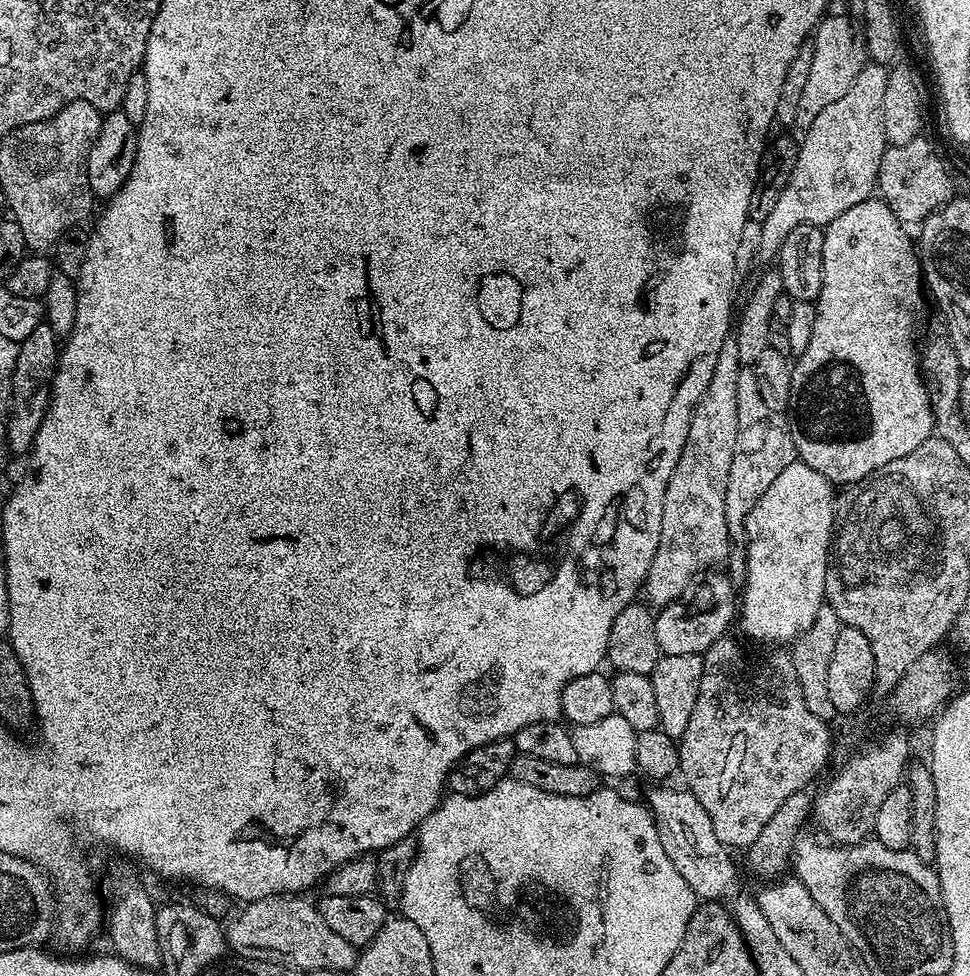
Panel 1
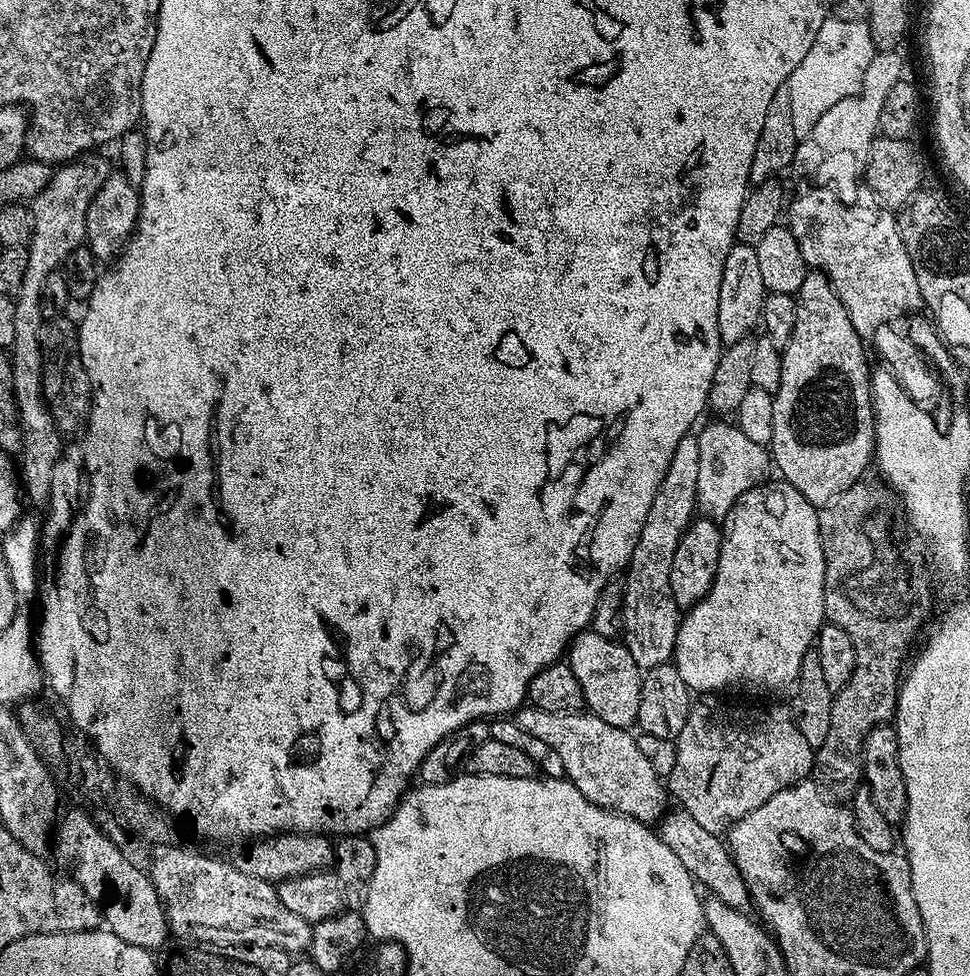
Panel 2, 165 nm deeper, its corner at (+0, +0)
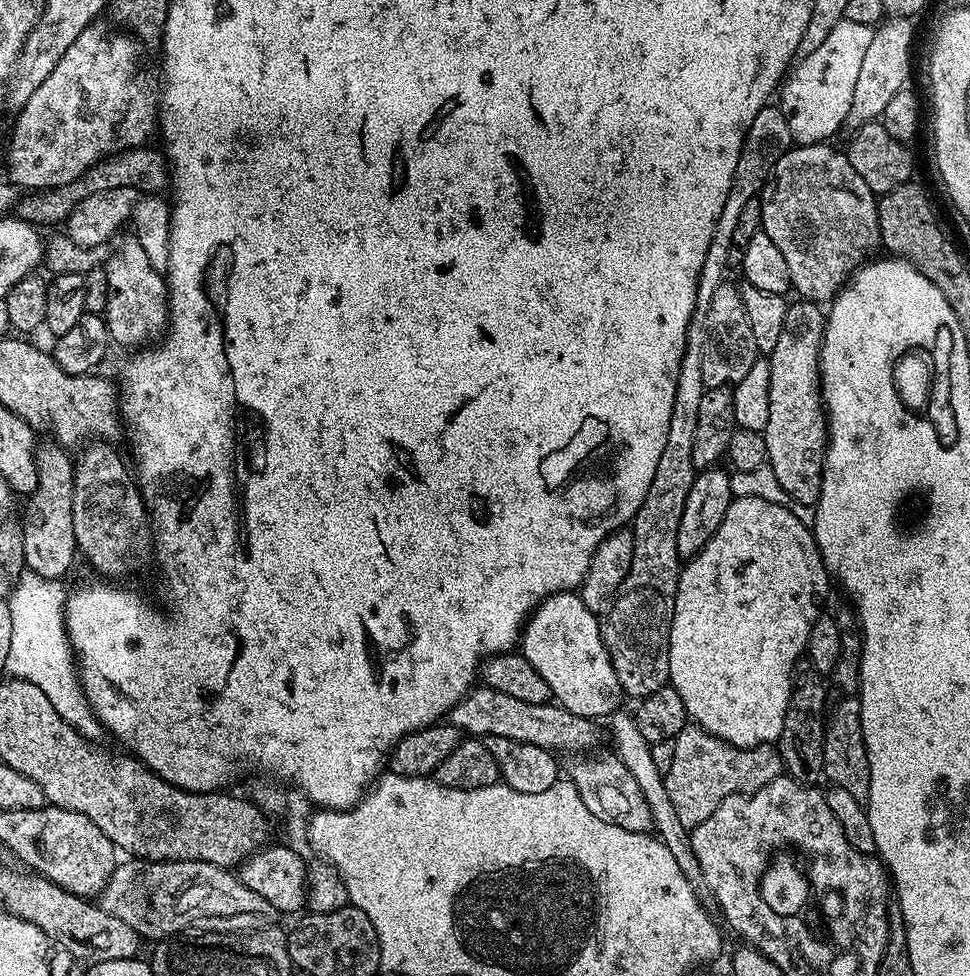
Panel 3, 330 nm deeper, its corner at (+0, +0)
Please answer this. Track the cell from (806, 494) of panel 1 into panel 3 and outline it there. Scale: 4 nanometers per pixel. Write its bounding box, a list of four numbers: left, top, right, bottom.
[668,495,830,748]

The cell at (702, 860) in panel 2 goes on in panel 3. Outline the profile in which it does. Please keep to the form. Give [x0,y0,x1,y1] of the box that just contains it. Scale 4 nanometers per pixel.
[570,754,654,833]

